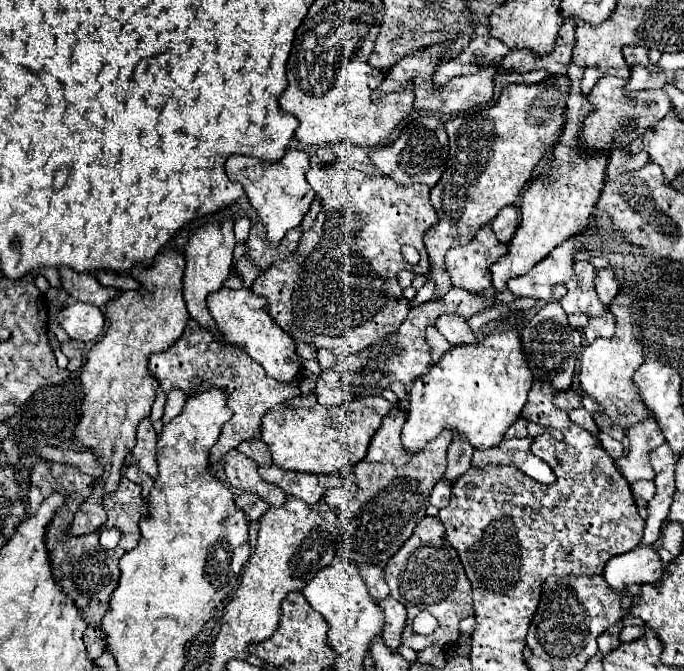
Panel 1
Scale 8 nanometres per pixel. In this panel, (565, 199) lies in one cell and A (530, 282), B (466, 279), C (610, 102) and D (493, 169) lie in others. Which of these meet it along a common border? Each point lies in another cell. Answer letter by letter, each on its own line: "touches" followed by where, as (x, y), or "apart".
A: touches (535, 264)
B: touches (494, 263)
C: touches (582, 127)
D: touches (569, 92)

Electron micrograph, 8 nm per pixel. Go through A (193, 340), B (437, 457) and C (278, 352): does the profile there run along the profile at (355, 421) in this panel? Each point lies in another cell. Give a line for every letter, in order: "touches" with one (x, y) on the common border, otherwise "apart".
A: touches (265, 413)
B: touches (374, 434)
C: apart

